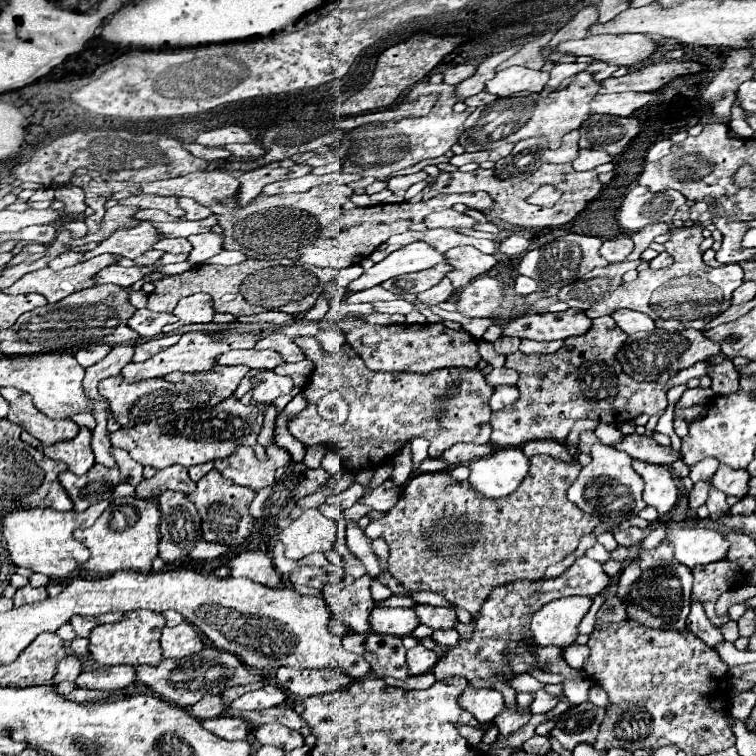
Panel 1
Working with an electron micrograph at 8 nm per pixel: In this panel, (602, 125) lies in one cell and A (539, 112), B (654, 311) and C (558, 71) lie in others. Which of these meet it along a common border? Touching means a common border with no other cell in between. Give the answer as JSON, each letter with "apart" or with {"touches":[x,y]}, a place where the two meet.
{"A":{"touches":[585,120]},"B":"apart","C":"apart"}

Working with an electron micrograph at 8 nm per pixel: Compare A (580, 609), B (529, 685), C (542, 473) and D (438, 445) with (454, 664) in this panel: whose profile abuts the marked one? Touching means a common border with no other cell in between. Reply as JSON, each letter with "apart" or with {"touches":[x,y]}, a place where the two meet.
{"A":{"touches":[544,606]},"B":{"touches":[517,675]},"C":{"touches":[504,584]},"D":"apart"}

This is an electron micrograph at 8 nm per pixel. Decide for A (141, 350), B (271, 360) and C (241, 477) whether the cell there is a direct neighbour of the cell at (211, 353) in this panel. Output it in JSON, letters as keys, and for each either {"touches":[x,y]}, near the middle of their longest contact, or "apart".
{"A":{"touches":[158,352]},"B":{"touches":[231,350]},"C":"apart"}

